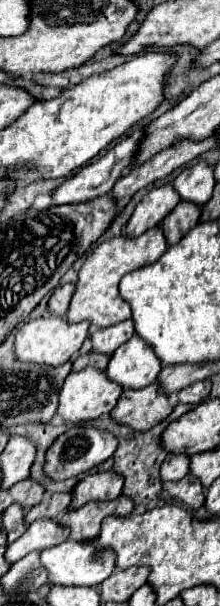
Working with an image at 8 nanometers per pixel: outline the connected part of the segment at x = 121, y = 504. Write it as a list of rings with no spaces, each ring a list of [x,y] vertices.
[[[119,495],[113,501],[93,501],[93,503],[87,503],[85,507],[79,507],[79,509],[63,515],[61,523],[71,529],[71,539],[87,541],[87,539],[95,539],[99,535],[101,521],[107,515],[127,517],[127,515],[131,515],[133,507],[135,507],[135,503],[129,497]]]

